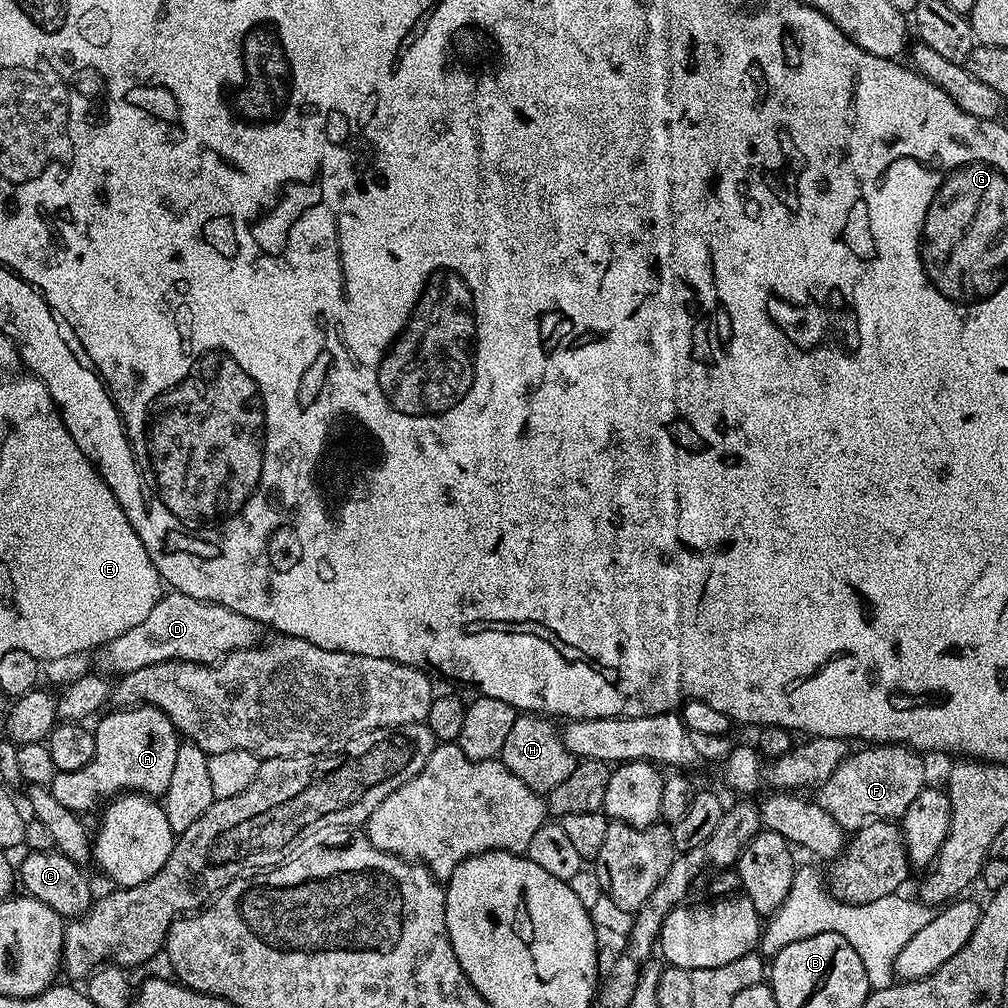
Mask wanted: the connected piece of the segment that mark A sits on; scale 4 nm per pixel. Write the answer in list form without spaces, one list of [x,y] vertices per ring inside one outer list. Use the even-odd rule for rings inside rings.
[[[137,704],[111,711],[95,721],[96,753],[93,760],[80,770],[57,771],[52,779],[50,787],[54,798],[58,798],[66,810],[85,814],[91,808],[99,809],[105,802],[121,794],[160,798],[170,786],[170,778],[174,775],[174,758],[178,758],[178,746],[181,743],[170,718],[166,718],[166,714],[152,704]]]

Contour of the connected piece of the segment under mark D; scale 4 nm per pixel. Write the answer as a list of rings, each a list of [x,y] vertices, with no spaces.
[[[172,590],[161,595],[159,602],[138,626],[130,626],[126,634],[101,644],[95,649],[96,664],[101,673],[127,674],[151,664],[180,660],[185,664],[217,664],[232,652],[253,647],[261,639],[261,625],[221,604],[211,604]]]

